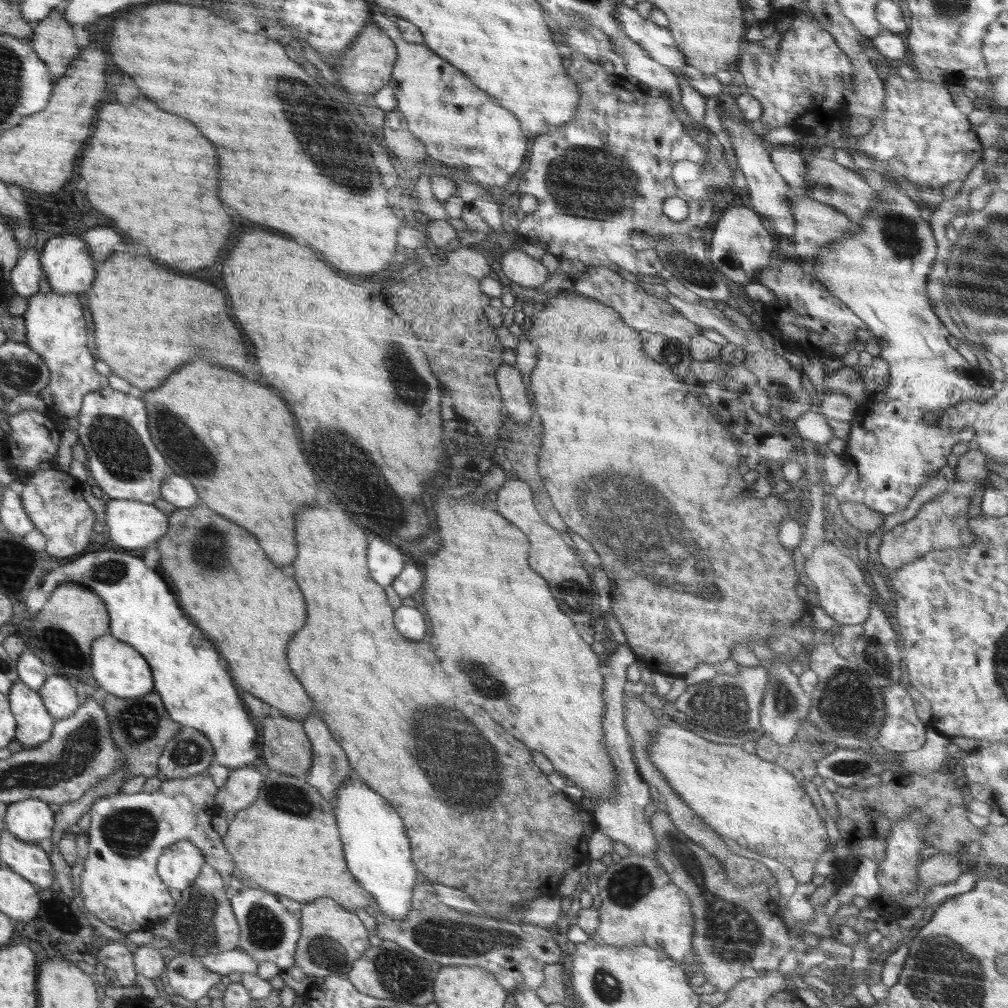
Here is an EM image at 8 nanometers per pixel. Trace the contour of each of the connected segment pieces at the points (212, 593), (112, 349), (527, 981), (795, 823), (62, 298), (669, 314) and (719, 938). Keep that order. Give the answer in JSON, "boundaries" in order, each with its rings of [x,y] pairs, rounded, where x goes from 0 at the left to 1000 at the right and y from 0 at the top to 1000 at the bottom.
{"boundaries":[[[[176,504],[167,511],[167,528],[163,534],[155,537],[155,546],[165,554],[161,556],[163,567],[169,571],[171,579],[177,583],[177,593],[181,603],[192,615],[192,619],[212,631],[212,637],[218,649],[226,655],[230,673],[242,685],[252,688],[254,692],[274,701],[280,709],[290,713],[301,714],[310,706],[310,694],[302,687],[300,679],[284,661],[284,641],[290,635],[290,629],[302,621],[304,615],[304,599],[302,591],[296,585],[294,577],[284,571],[278,563],[274,563],[256,542],[256,536],[250,530],[232,518],[220,514],[218,510],[206,504]]],[[[111,250],[103,264],[95,266],[95,282],[92,280],[83,292],[93,317],[95,351],[109,363],[112,371],[126,377],[136,390],[159,383],[177,363],[198,351],[220,359],[220,363],[230,365],[232,369],[242,371],[244,359],[236,359],[236,355],[242,357],[244,351],[242,335],[224,312],[222,292],[216,286],[200,278],[169,272],[141,254]]],[[[419,877],[419,879],[410,881],[408,900],[400,912],[382,911],[381,915],[377,917],[371,910],[363,906],[362,902],[355,901],[350,905],[358,911],[360,918],[377,932],[391,935],[421,953],[435,954],[438,959],[476,958],[476,960],[480,960],[482,964],[486,964],[492,970],[494,976],[502,981],[505,987],[518,979],[526,982],[536,980],[536,976],[540,974],[540,965],[538,965],[540,958],[556,955],[558,950],[558,942],[544,925],[543,919],[538,920],[511,912],[492,912],[468,905],[458,905],[435,893],[435,889],[431,887],[431,881],[427,877]]],[[[668,692],[661,693],[657,705],[666,715],[653,721],[647,729],[642,749],[674,791],[696,813],[696,815],[716,831],[724,831],[738,841],[774,854],[784,862],[785,868],[792,876],[805,875],[810,853],[819,845],[822,830],[818,814],[813,811],[810,800],[788,769],[771,758],[738,745],[732,740],[733,735],[730,732],[700,724],[696,718],[691,718],[690,714],[675,706],[669,700]]],[[[54,289],[50,291],[36,291],[27,297],[28,304],[26,310],[22,313],[24,315],[24,321],[26,324],[26,341],[36,351],[41,353],[44,361],[50,368],[50,377],[48,381],[39,388],[41,395],[46,400],[48,409],[52,411],[58,411],[64,415],[73,415],[77,413],[81,407],[82,396],[89,390],[95,387],[105,385],[107,377],[103,375],[103,372],[97,371],[97,368],[93,367],[93,355],[91,351],[87,349],[85,345],[85,339],[87,339],[87,333],[85,333],[85,317],[83,317],[83,308],[81,304],[77,302],[76,292],[56,292]]],[[[583,265],[579,273],[569,278],[569,286],[565,290],[577,293],[608,306],[615,311],[617,317],[630,328],[643,328],[661,332],[666,336],[677,336],[694,332],[695,323],[683,317],[675,309],[671,308],[659,297],[645,293],[631,281],[621,279],[613,270],[600,265]]],[[[657,804],[646,810],[645,818],[652,835],[650,852],[665,873],[681,886],[687,899],[687,942],[690,954],[696,956],[700,974],[708,977],[712,984],[722,985],[737,971],[760,968],[762,964],[771,962],[774,954],[784,945],[794,951],[808,941],[792,930],[784,930],[775,912],[774,899],[762,886],[764,877],[755,875],[742,880],[726,877],[712,850],[677,827]]]]}

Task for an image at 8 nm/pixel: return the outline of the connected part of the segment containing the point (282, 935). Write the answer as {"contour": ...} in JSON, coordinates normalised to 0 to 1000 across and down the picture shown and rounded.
{"contour":[[[248,877],[231,887],[228,895],[238,920],[237,938],[255,953],[254,956],[270,953],[278,964],[292,958],[293,941],[300,929],[297,908],[286,904],[275,888]]]}

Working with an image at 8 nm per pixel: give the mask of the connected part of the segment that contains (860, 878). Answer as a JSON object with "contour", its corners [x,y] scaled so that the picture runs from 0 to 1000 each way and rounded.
{"contour":[[[860,850],[848,851],[846,854],[847,865],[842,874],[817,897],[817,907],[822,913],[831,905],[833,898],[845,898],[847,889],[856,889],[863,893],[875,885],[870,872],[870,854]]]}

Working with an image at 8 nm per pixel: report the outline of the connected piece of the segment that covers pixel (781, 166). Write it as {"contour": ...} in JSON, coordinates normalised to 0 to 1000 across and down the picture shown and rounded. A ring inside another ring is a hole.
{"contour":[[[772,145],[763,149],[765,160],[774,175],[784,184],[786,191],[801,194],[799,161],[792,146]]]}

